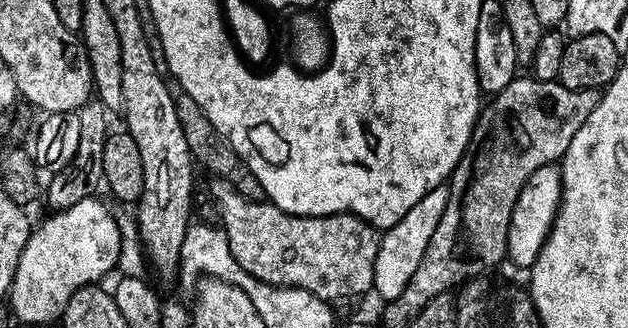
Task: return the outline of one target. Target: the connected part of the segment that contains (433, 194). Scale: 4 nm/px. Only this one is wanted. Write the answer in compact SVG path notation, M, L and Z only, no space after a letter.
M440 186L429 190L409 214L405 214L392 228L382 233L377 262L373 262L373 292L383 302L396 300L409 286L409 278L417 274L417 266L421 266L421 254L425 254L425 246L429 246L429 238L433 238L433 230L437 230L437 222L441 222L441 214L445 214L445 202L449 202L447 188Z

